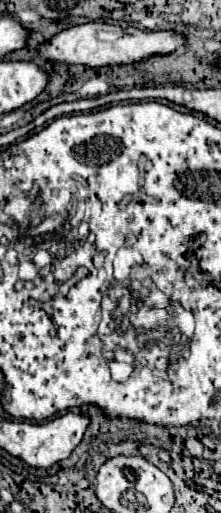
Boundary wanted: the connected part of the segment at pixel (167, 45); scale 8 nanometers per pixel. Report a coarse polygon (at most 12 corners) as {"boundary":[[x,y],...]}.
{"boundary":[[109,23],[61,31],[39,53],[87,67],[185,49],[179,31]]}

